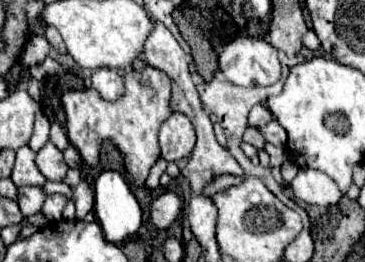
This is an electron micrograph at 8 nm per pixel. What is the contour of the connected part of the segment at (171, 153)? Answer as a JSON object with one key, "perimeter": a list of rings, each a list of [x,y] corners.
{"perimeter":[[[173,113],[161,125],[159,143],[161,143],[161,157],[165,157],[167,161],[189,157],[195,147],[195,129],[189,117],[183,113]]]}

